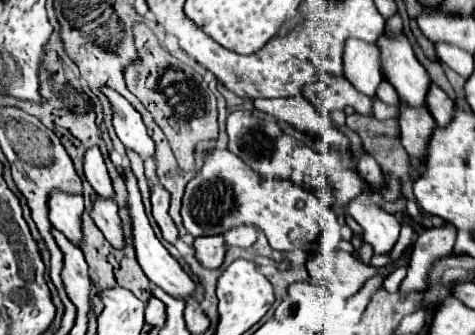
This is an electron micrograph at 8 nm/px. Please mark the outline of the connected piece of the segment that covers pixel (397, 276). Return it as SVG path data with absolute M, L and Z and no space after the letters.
M410 243L410 247L406 249L404 263L402 263L396 271L392 271L392 273L386 277L386 281L384 281L384 285L382 285L382 287L386 287L386 291L398 291L398 287L400 287L400 283L402 283L402 279L406 277L406 271L408 271L408 263L410 263L410 249L412 249L412 243Z

